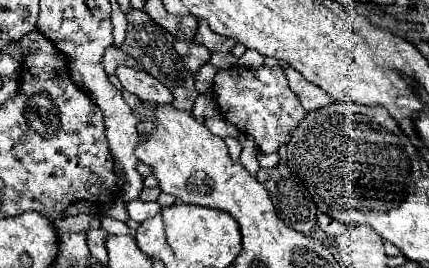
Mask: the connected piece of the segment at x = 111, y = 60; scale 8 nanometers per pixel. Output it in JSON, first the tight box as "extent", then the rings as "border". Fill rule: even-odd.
{"extent":[102,46,142,76],"border":[[[110,46],[102,58],[102,64],[104,64],[104,70],[108,76],[116,74],[116,68],[118,66],[132,66],[136,70],[142,70],[142,64],[140,62],[134,62],[134,58],[130,58],[128,54],[124,54],[122,50],[116,50],[114,46]]]}

